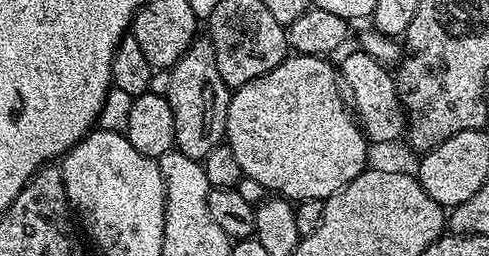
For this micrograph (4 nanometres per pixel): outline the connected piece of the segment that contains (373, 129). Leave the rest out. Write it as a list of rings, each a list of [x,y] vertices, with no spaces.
[[[354,48],[343,60],[342,66],[340,62],[340,78],[352,99],[353,113],[371,143],[394,142],[401,134],[403,137],[408,126],[406,112],[398,98],[398,89],[394,87],[394,74],[386,70],[389,69],[383,63],[368,56],[361,48]]]

